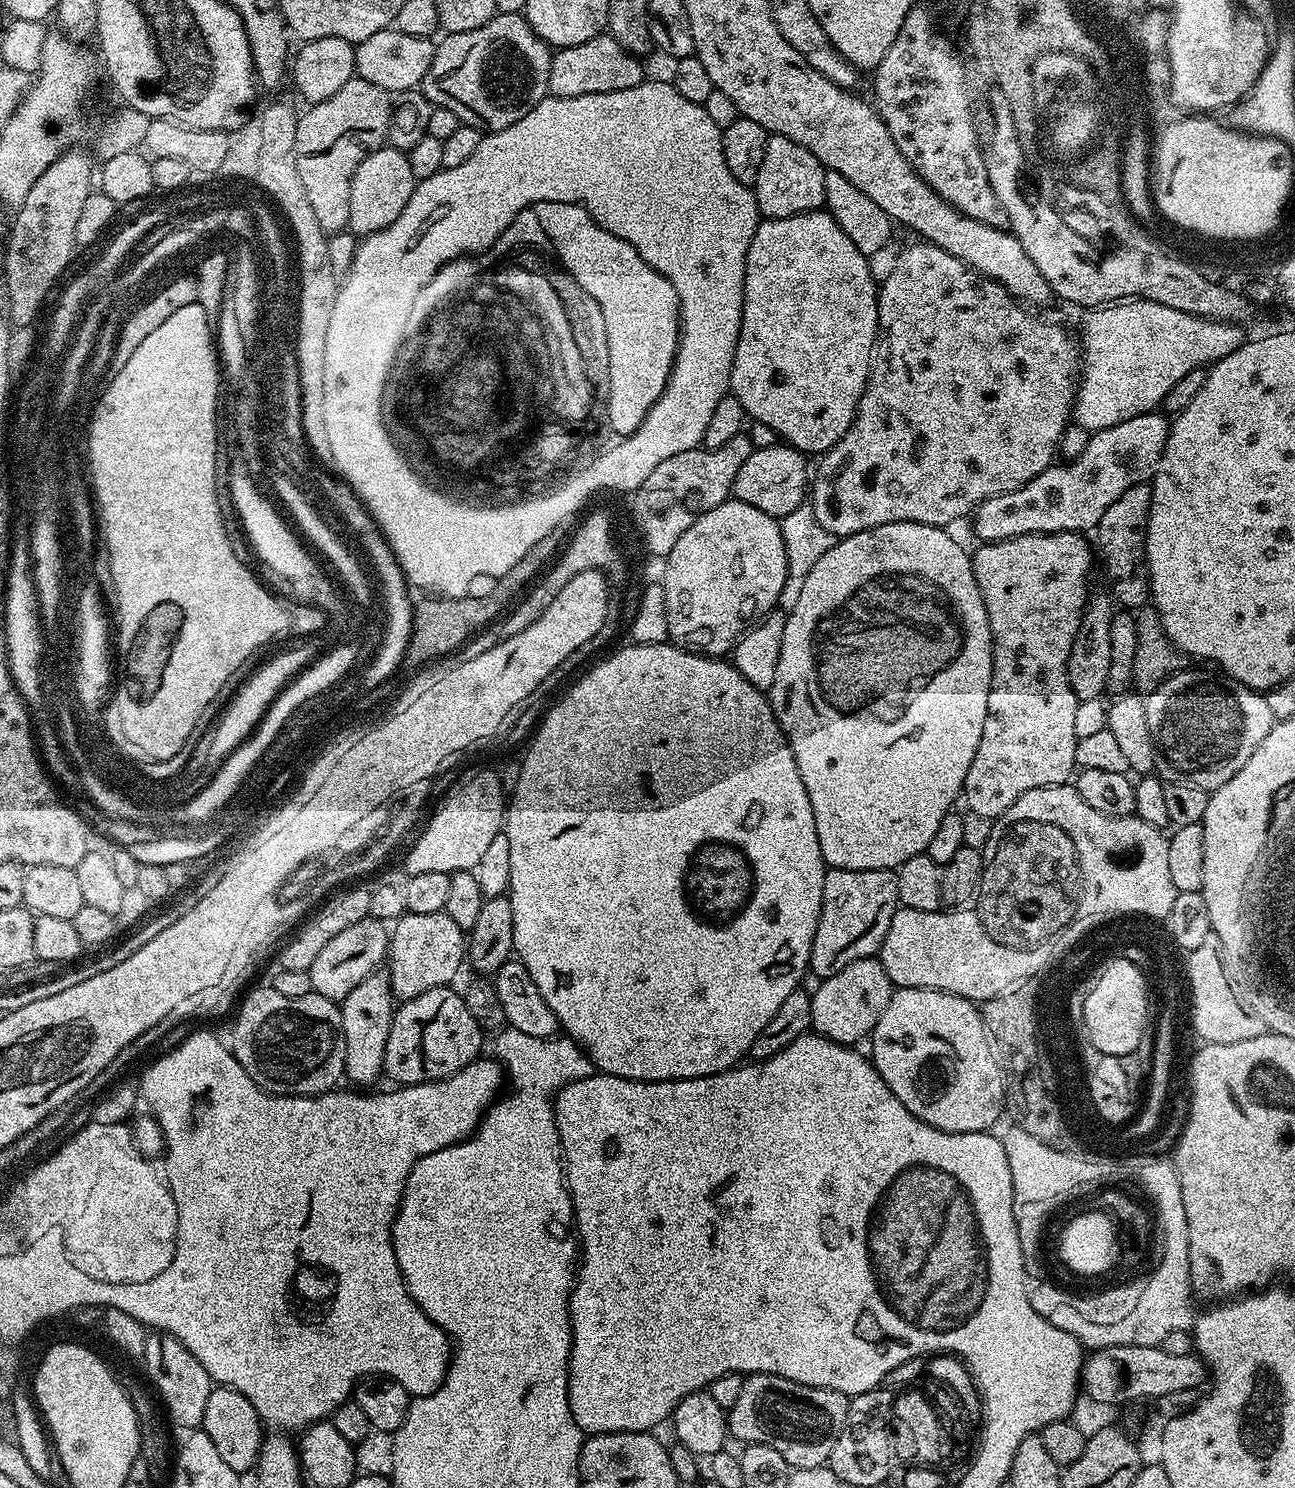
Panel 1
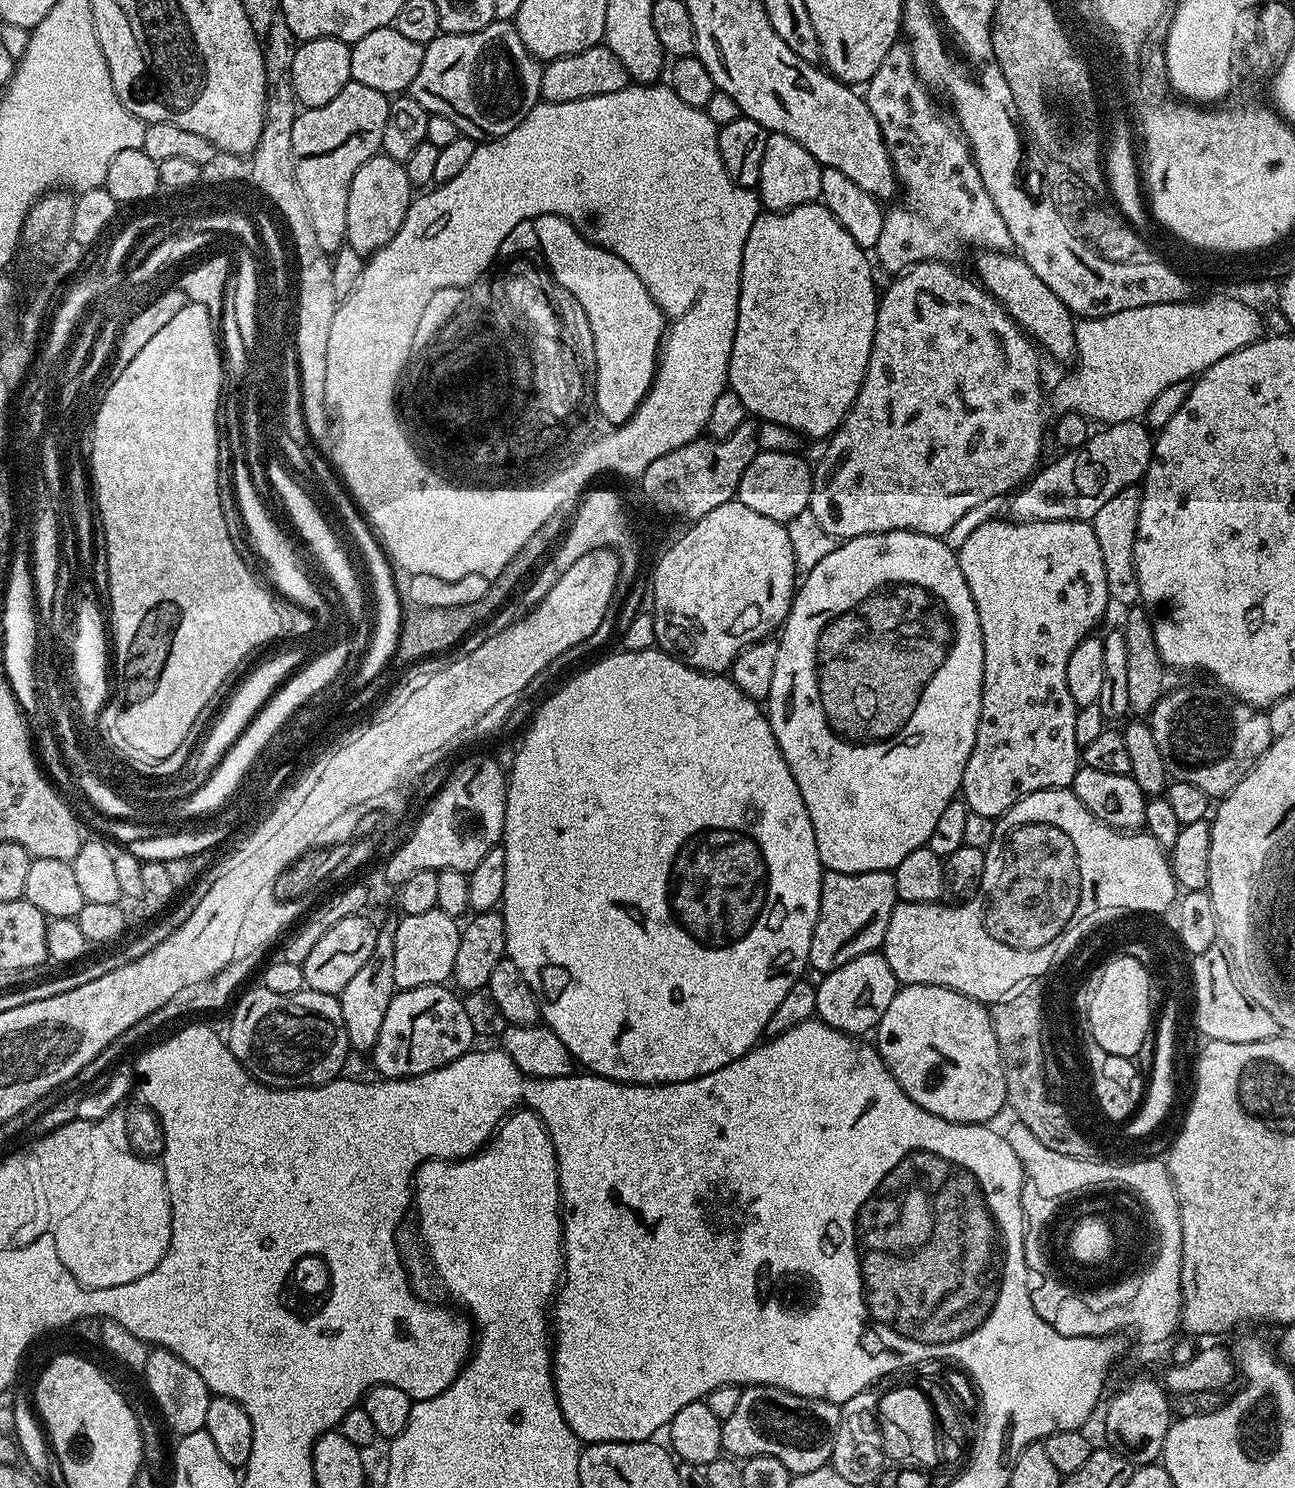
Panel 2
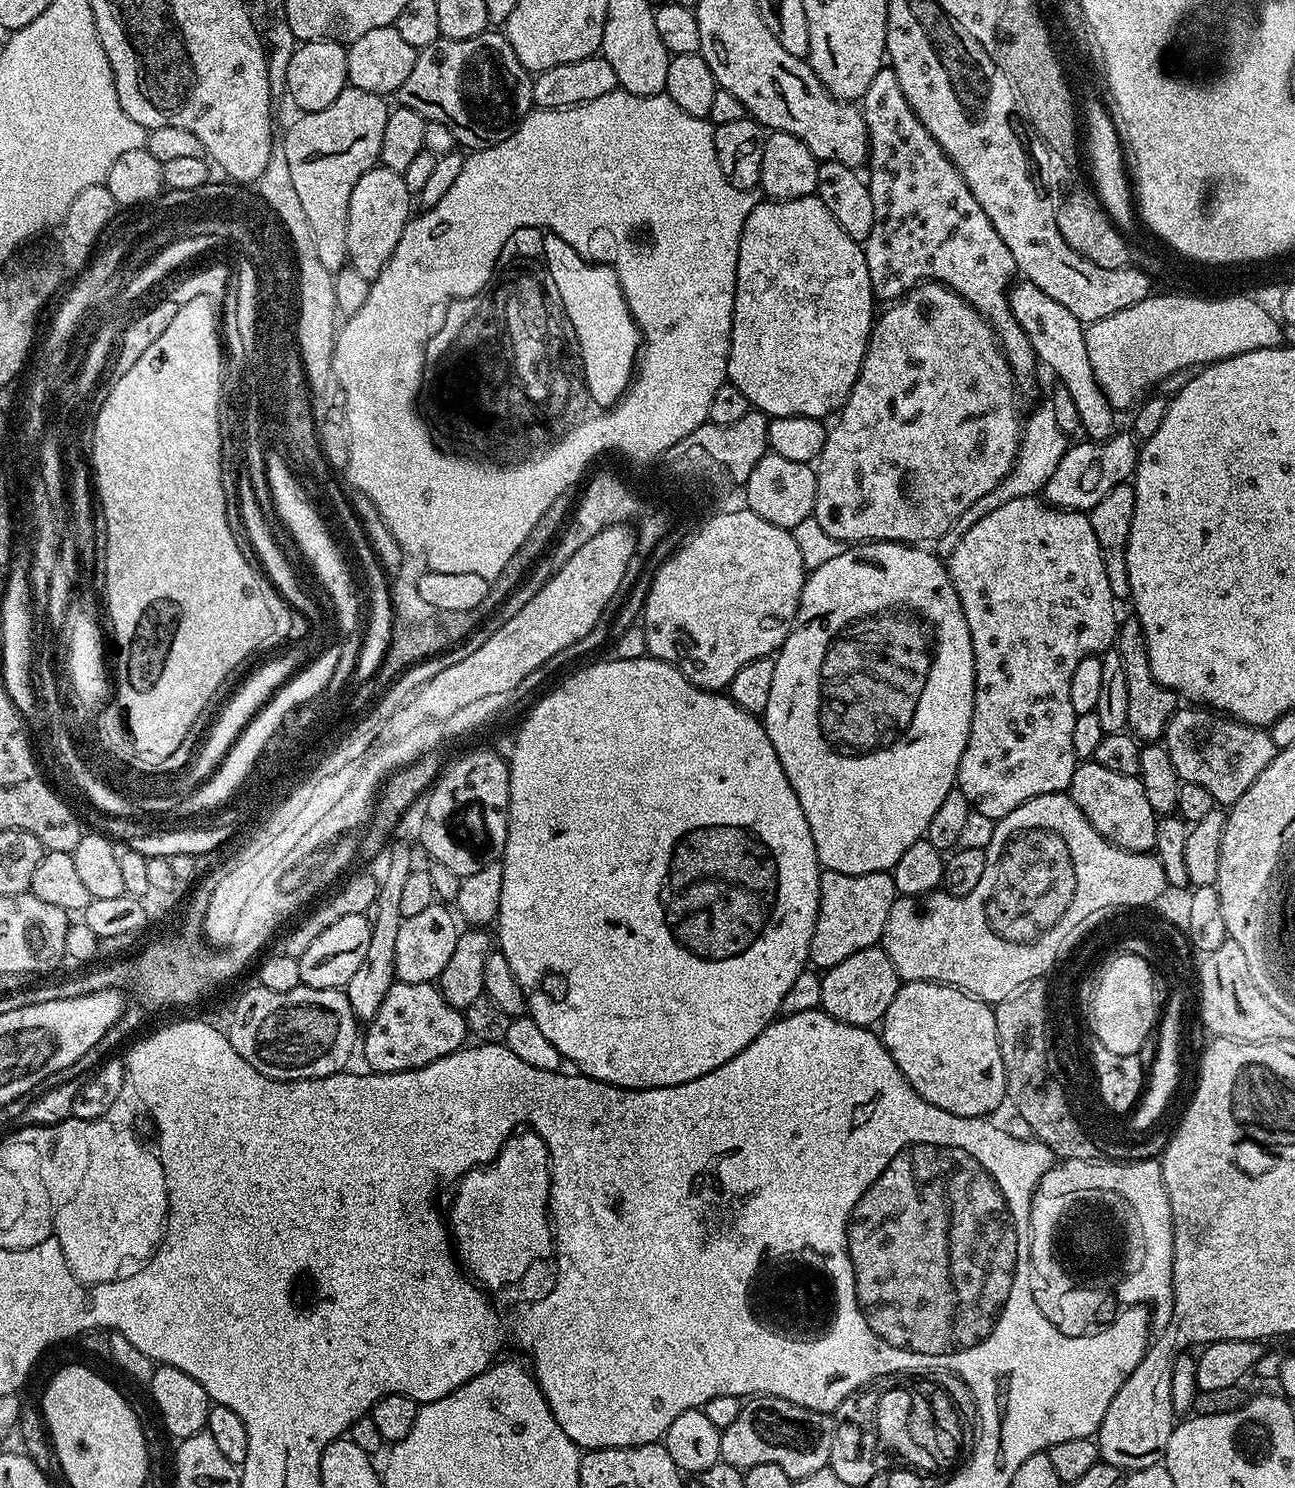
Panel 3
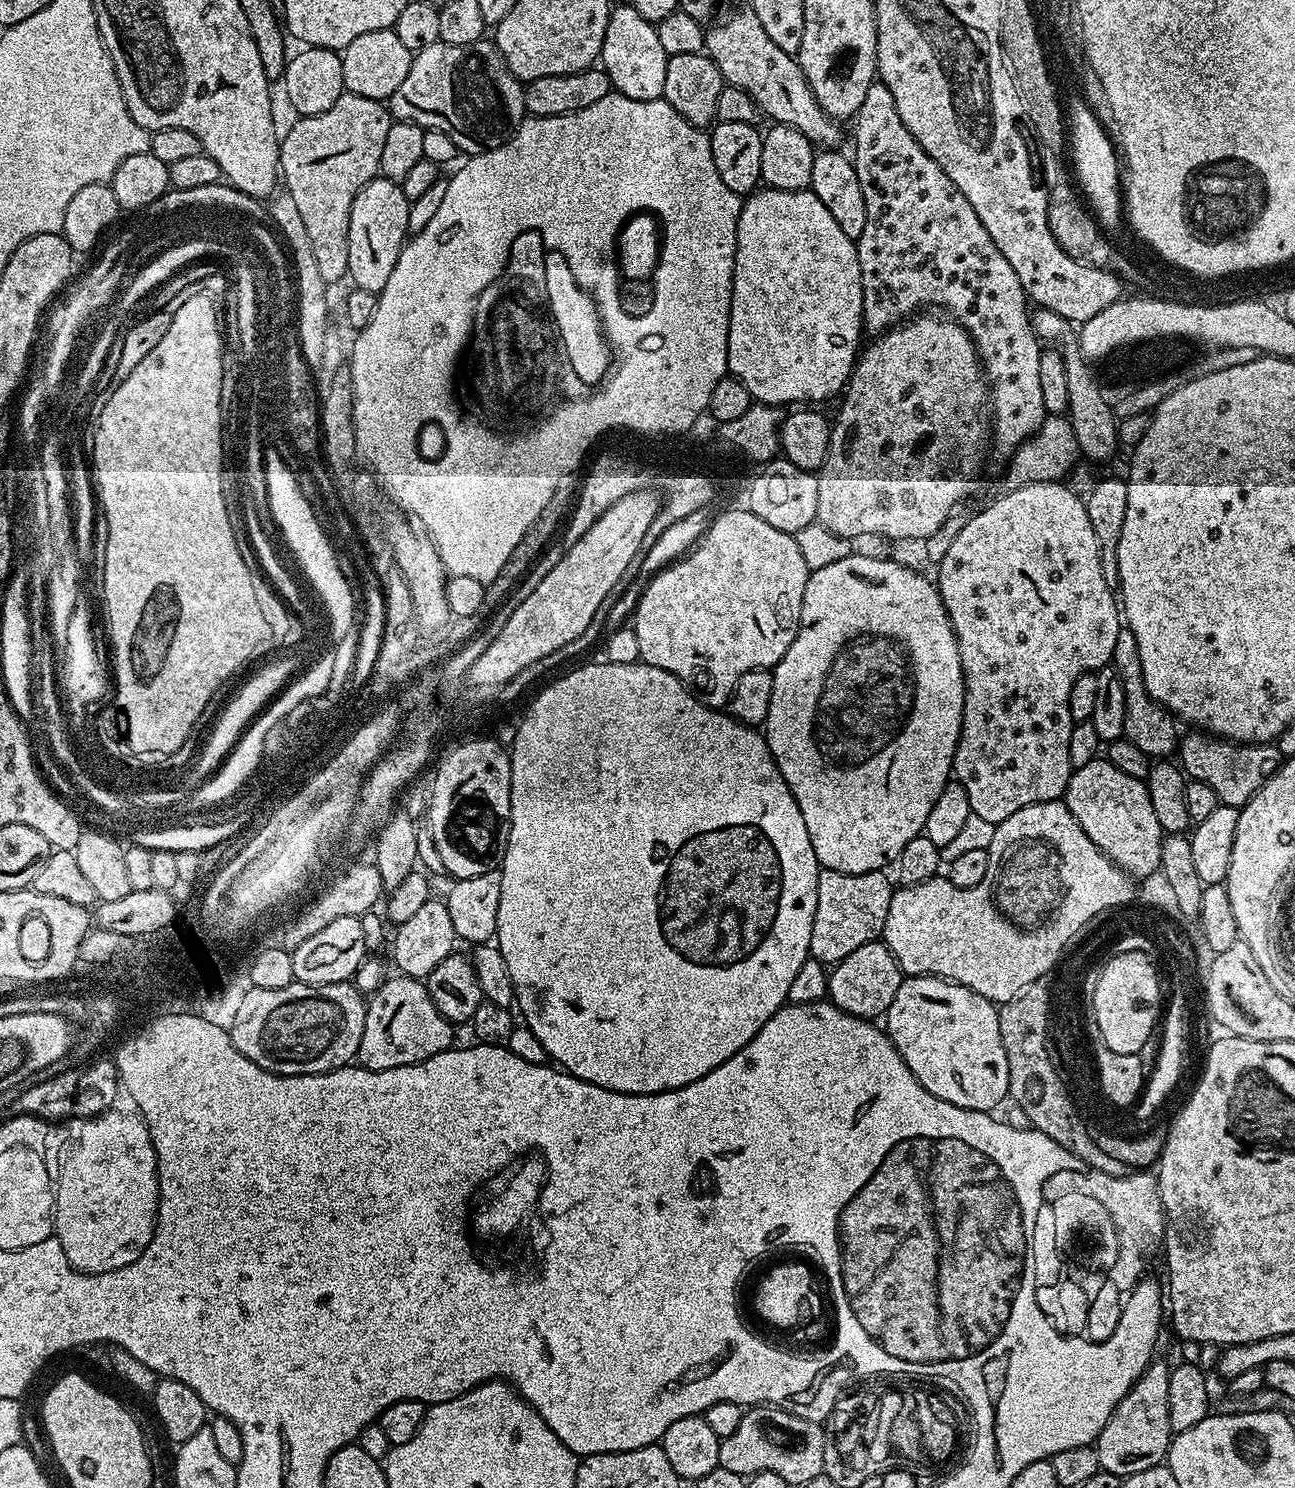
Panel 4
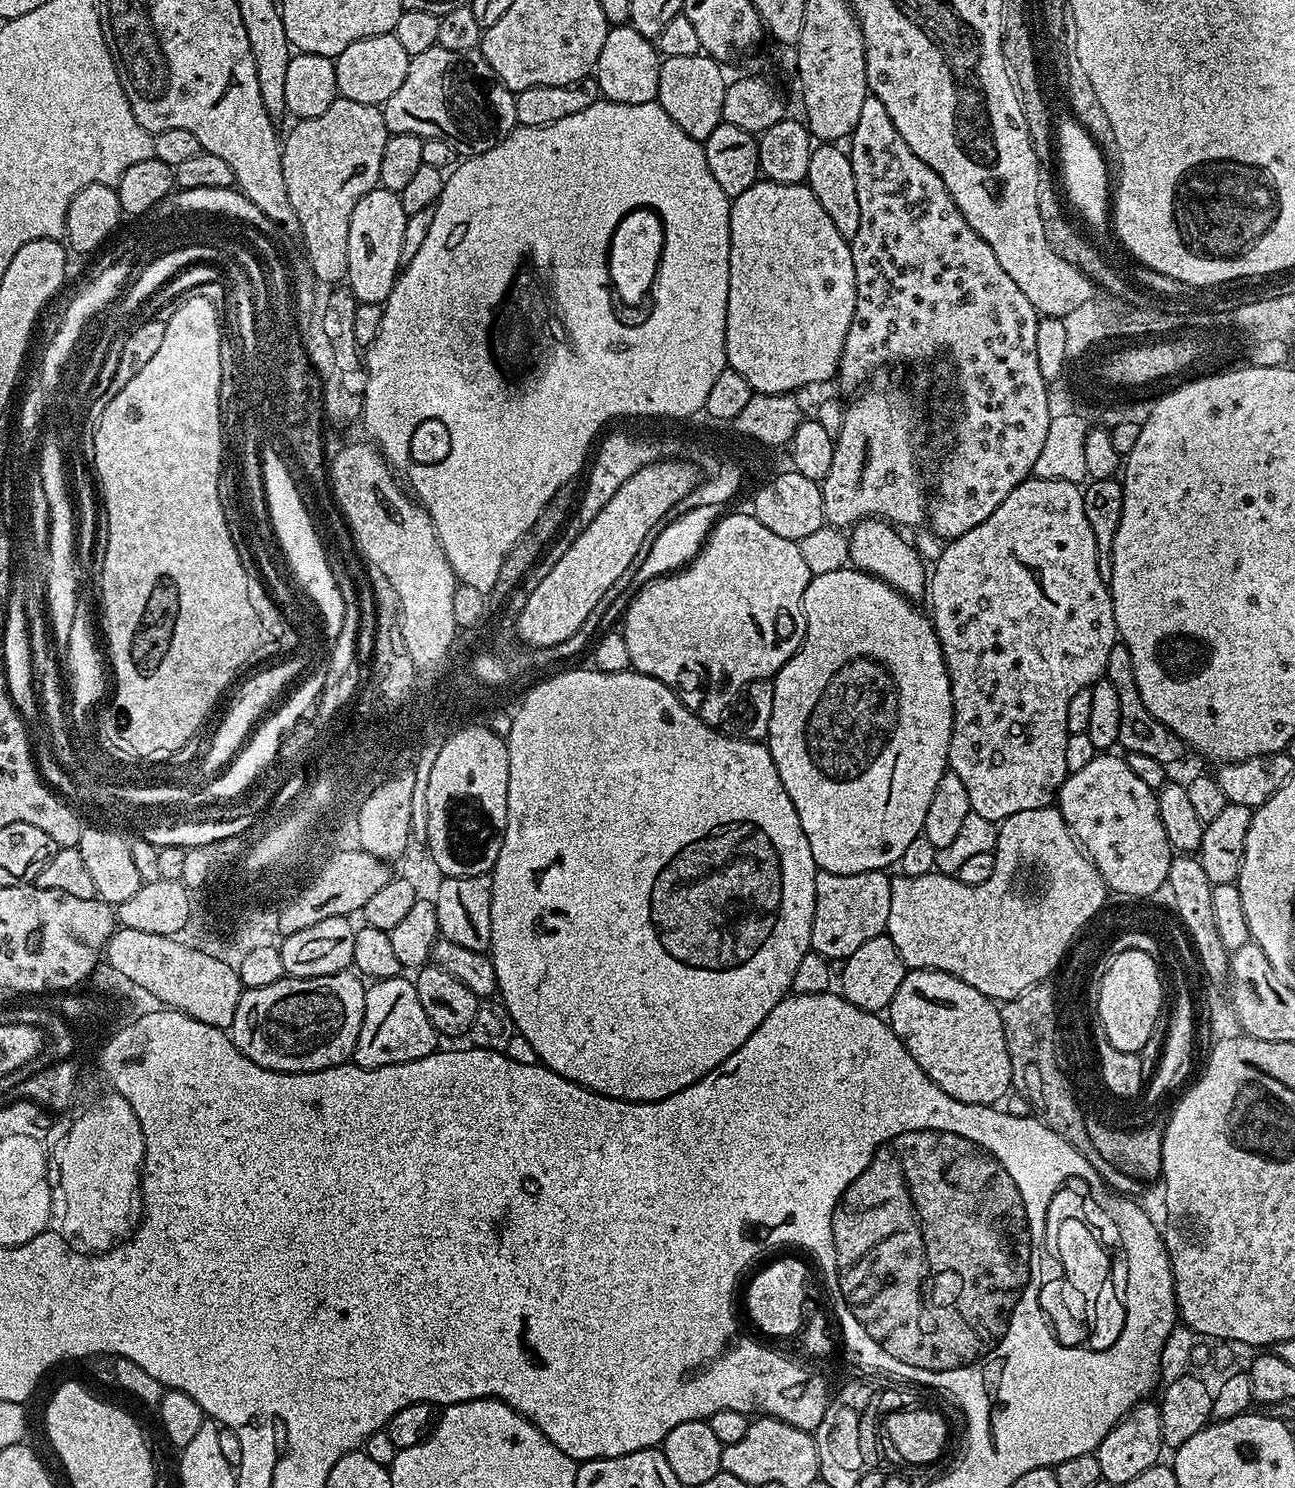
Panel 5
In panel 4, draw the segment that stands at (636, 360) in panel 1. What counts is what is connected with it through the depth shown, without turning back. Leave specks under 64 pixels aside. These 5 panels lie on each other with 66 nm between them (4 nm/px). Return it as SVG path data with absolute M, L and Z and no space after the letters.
M548 260L548 287L552 297L552 307L556 311L556 319L563 328L564 340L567 340L568 352L572 362L584 380L596 380L597 376L607 377L610 371L610 348L600 323L596 303L585 289L576 282L576 278L568 277L564 272L564 264L556 260Z

